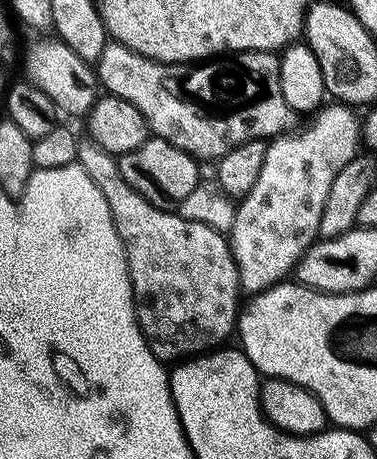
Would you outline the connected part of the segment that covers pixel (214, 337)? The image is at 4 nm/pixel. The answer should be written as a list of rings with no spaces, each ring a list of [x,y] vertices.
[[[94,142],[80,143],[77,163],[83,167],[85,174],[89,174],[93,186],[101,190],[105,203],[109,205],[113,226],[117,226],[117,234],[125,250],[127,273],[135,295],[135,320],[147,340],[149,350],[153,350],[158,360],[178,362],[226,345],[230,341],[227,339],[230,336],[232,339],[236,331],[241,311],[239,271],[228,237],[216,228],[185,218],[178,211],[158,208],[141,198],[141,194],[137,194],[137,190],[133,190],[133,186],[121,178],[116,157]]]

